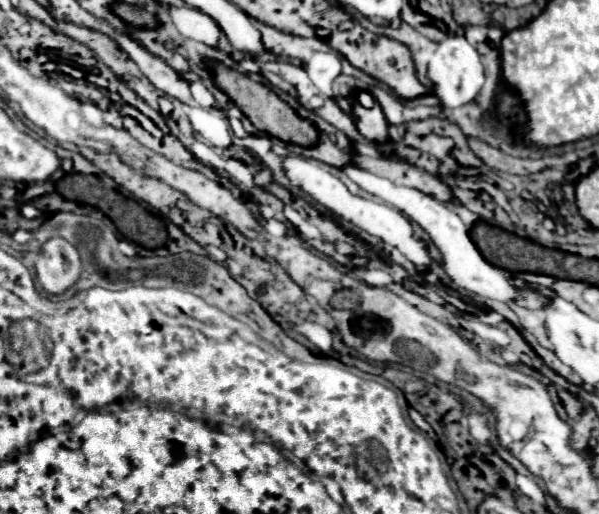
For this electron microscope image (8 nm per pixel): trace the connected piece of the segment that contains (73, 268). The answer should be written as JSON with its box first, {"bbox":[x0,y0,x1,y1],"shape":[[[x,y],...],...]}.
{"bbox":[37,237,81,293],"shape":[[[53,237],[45,241],[37,261],[37,279],[47,293],[63,293],[81,275],[81,259],[77,249],[61,239]]]}

